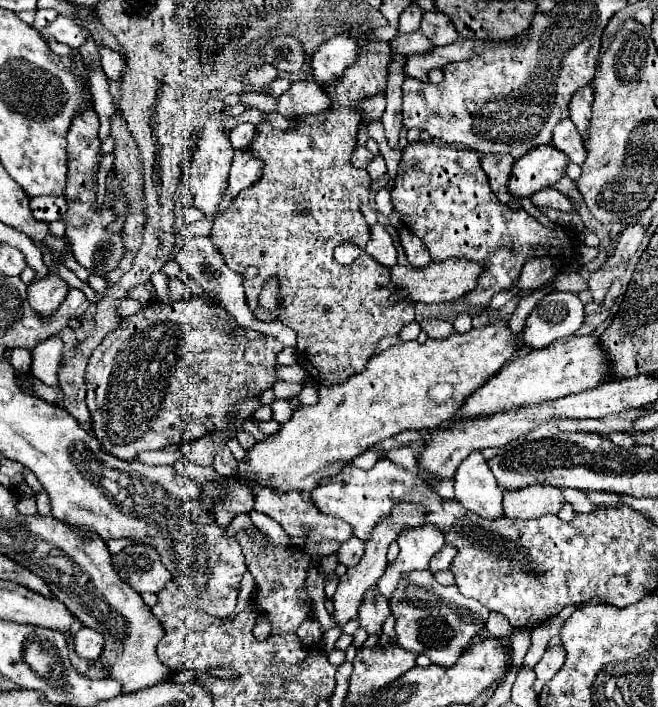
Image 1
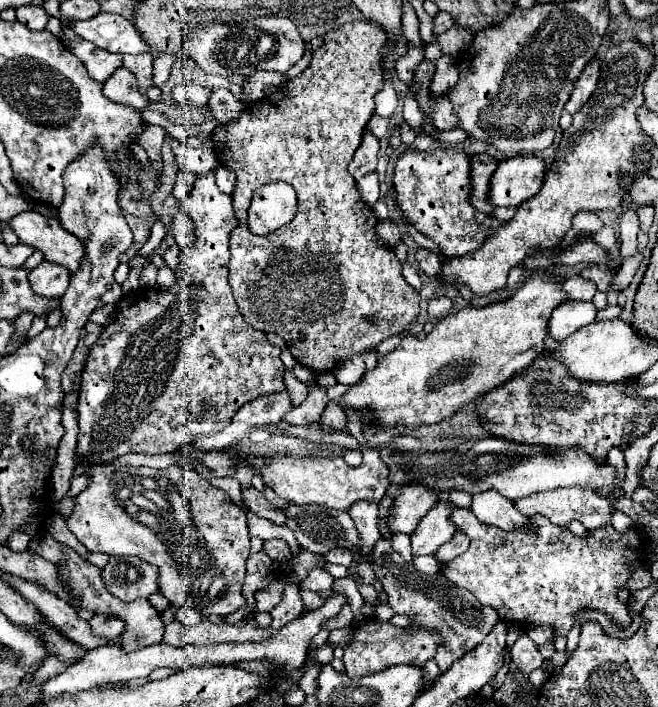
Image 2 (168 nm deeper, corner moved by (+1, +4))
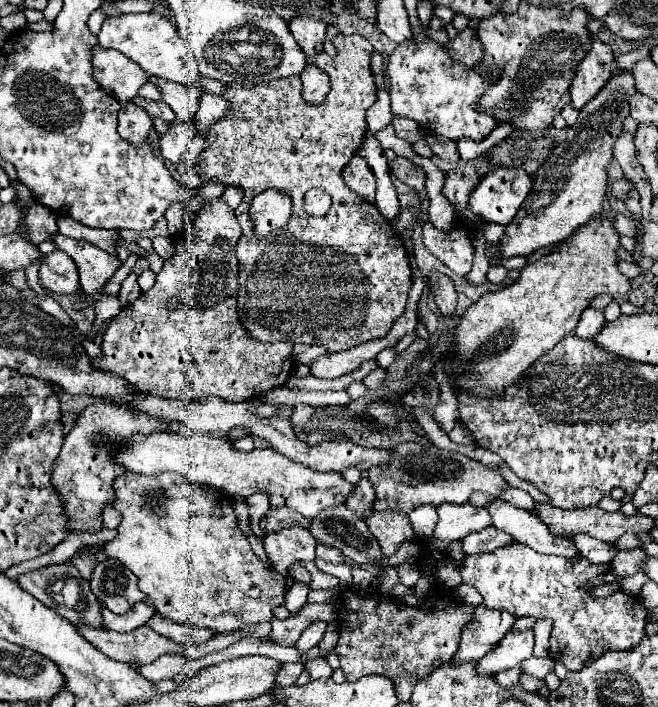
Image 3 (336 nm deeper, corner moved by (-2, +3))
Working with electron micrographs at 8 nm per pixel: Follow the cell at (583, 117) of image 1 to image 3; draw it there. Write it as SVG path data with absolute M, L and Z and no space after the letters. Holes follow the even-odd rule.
M592 35L592 49L578 63L574 81L570 85L572 105L576 109L582 109L608 83L608 79L612 77L612 63L612 49L606 43L602 43L596 35Z

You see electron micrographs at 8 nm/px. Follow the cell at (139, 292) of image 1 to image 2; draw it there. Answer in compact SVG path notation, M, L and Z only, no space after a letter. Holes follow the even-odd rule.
M27 210L13 216L7 224L23 244L43 252L47 262L63 264L71 272L77 270L79 258L83 256L83 246L79 238L63 230L55 218L51 220L39 212Z

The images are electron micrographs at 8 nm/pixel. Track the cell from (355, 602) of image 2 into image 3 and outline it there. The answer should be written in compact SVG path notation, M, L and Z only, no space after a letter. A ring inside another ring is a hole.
M301 561L301 563L311 575L311 581L309 584L310 590L334 589L338 586L338 579L319 570L314 561Z

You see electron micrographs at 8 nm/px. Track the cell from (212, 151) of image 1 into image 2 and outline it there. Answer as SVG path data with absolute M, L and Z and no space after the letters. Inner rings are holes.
M197 174L195 180L195 188L193 192L181 202L195 226L195 246L191 250L187 250L187 254L181 254L181 264L177 270L177 284L169 290L157 290L157 288L141 288L139 296L135 302L135 292L129 296L123 296L121 302L117 304L117 314L115 320L101 332L101 336L97 338L97 342L91 346L89 356L85 360L85 368L81 372L81 388L79 388L79 400L77 400L77 412L79 412L79 436L77 436L77 456L87 458L89 462L112 462L116 458L125 456L125 454L167 454L173 452L175 448L191 442L195 436L199 434L211 434L211 432L221 432L231 418L235 416L235 412L243 406L253 402L259 396L267 396L267 394L275 394L285 390L283 384L283 362L279 358L281 350L273 344L269 344L267 336L251 326L247 326L247 322L243 320L243 316L239 314L237 302L231 294L231 286L227 282L227 264L229 264L229 232L237 226L235 222L235 214L233 214L233 206L231 206L231 196L221 192L215 184L215 174Z

